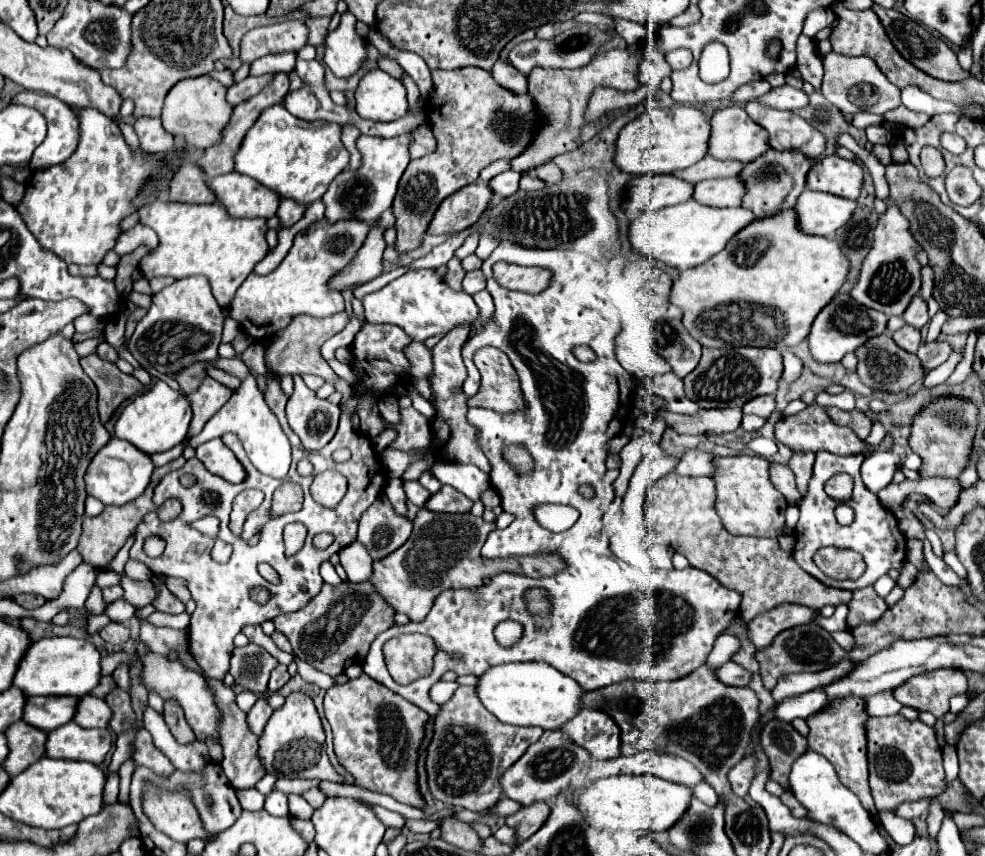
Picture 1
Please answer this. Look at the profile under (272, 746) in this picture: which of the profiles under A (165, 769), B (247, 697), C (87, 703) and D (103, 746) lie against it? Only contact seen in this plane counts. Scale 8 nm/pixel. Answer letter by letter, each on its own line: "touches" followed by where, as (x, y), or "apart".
A: apart
B: apart
C: apart
D: apart

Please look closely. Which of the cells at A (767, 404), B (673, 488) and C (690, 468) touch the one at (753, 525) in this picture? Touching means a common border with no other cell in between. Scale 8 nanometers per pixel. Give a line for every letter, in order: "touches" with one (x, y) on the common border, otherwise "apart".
A: apart
B: touches (723, 524)
C: touches (712, 468)

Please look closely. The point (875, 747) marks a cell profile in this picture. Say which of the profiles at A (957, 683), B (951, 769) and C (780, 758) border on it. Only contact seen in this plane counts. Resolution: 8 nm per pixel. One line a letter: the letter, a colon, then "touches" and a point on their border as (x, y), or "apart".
A: touches (936, 739)
B: touches (943, 767)
C: apart

